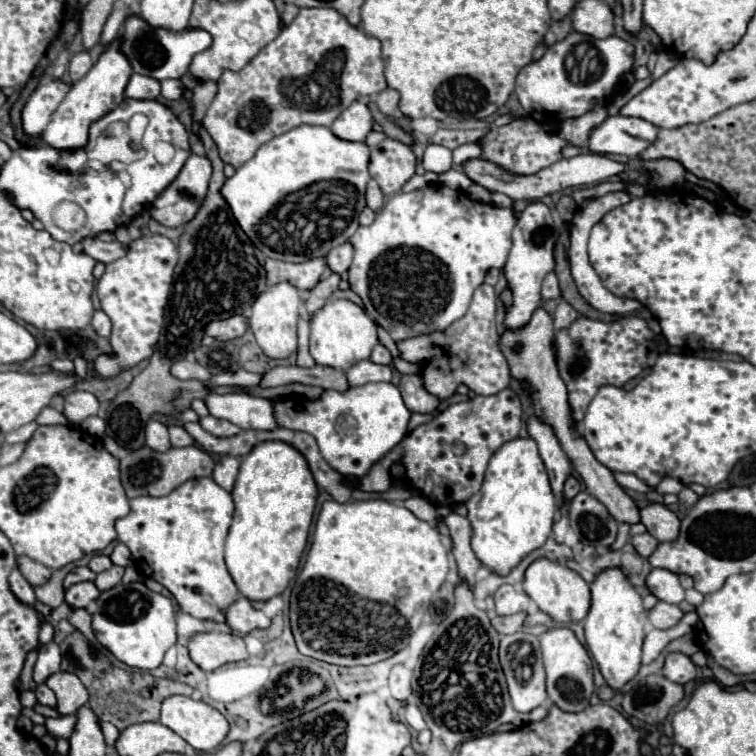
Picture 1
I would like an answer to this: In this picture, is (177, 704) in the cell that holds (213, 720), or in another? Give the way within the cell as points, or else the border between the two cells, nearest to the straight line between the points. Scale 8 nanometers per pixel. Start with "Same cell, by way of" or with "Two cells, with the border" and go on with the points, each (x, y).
Same cell, by way of (204, 727), (188, 711)

